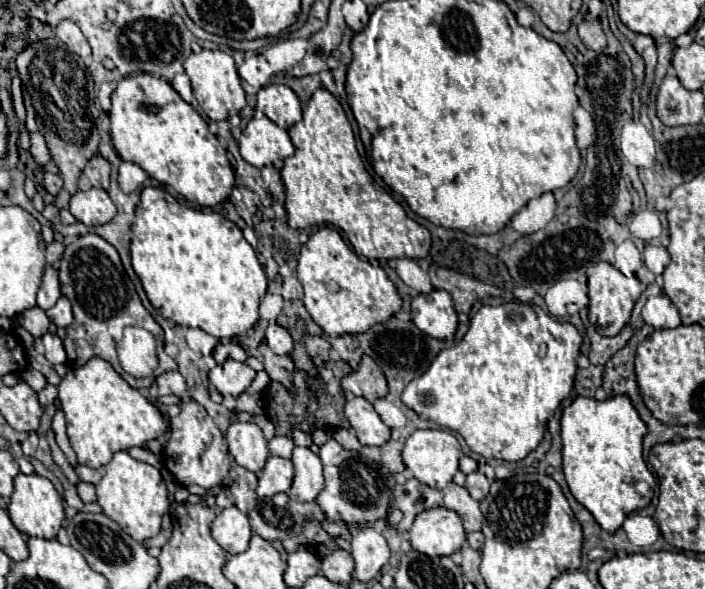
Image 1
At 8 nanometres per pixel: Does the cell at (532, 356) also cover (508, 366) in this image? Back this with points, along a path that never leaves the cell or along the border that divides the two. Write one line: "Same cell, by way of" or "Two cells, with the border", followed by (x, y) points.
Same cell, by way of (518, 356)

